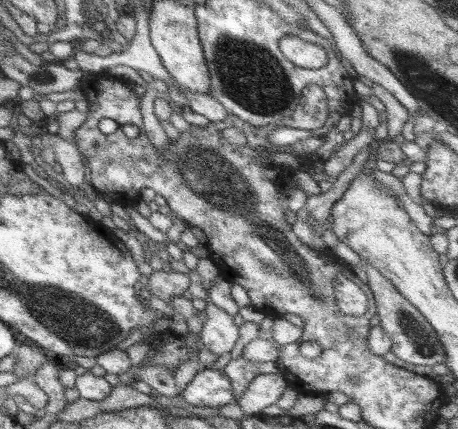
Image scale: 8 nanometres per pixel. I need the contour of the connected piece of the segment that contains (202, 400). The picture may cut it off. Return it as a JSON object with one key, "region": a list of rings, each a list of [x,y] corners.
{"region":[[[217,369],[199,370],[181,395],[196,408],[216,408],[235,401],[231,380]]]}

